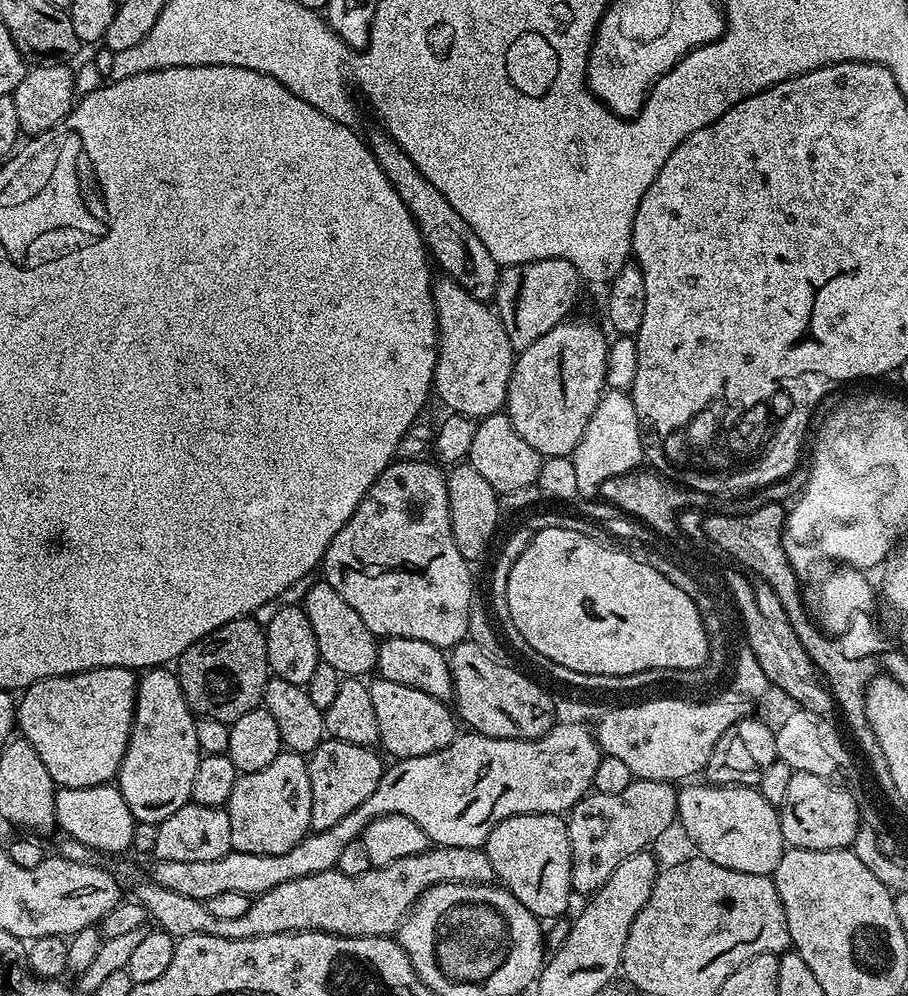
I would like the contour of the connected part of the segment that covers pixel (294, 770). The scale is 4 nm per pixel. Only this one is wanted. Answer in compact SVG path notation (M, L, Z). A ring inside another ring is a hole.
M282 750L270 766L237 775L226 807L233 852L286 854L286 850L300 844L312 827L307 759L301 753Z

